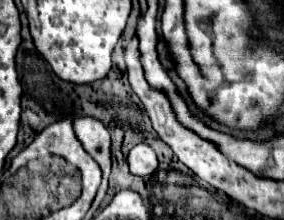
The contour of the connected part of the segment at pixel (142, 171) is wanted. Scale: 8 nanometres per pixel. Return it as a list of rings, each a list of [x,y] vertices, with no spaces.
[[[149,144],[133,146],[129,156],[127,156],[127,162],[129,162],[131,172],[137,174],[137,176],[151,176],[159,166],[157,156],[155,156],[155,152]]]

